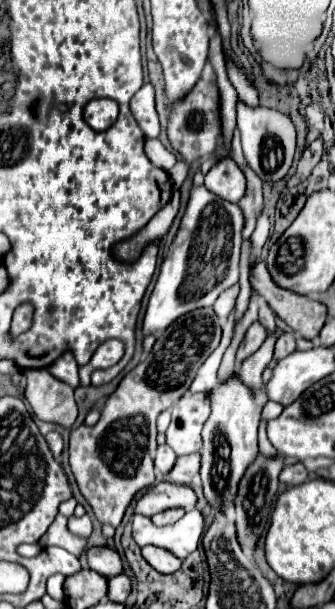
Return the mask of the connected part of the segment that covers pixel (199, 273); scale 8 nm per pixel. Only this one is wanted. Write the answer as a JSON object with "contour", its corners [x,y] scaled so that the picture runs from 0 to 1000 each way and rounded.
{"contour":[[[609,305],[573,309],[537,378],[478,437],[478,453],[442,489],[424,529],[430,552],[472,552],[531,519],[585,506],[633,502],[675,473],[710,463],[710,420],[728,365],[728,348],[710,335],[651,325]]]}

